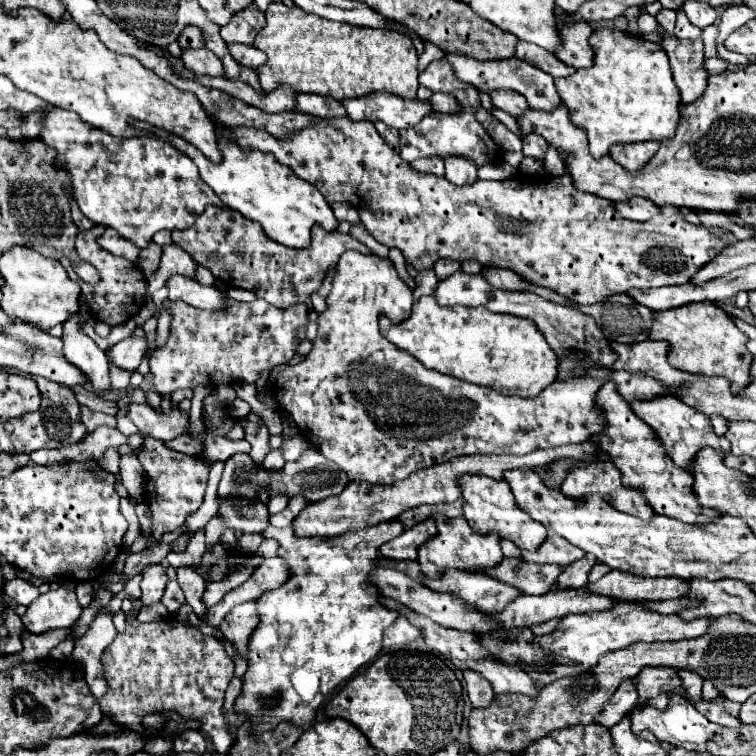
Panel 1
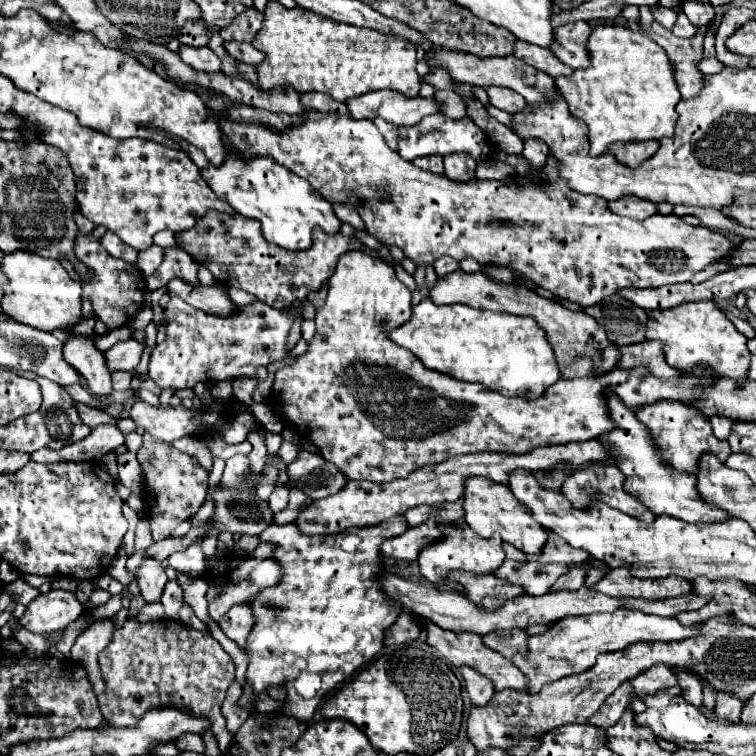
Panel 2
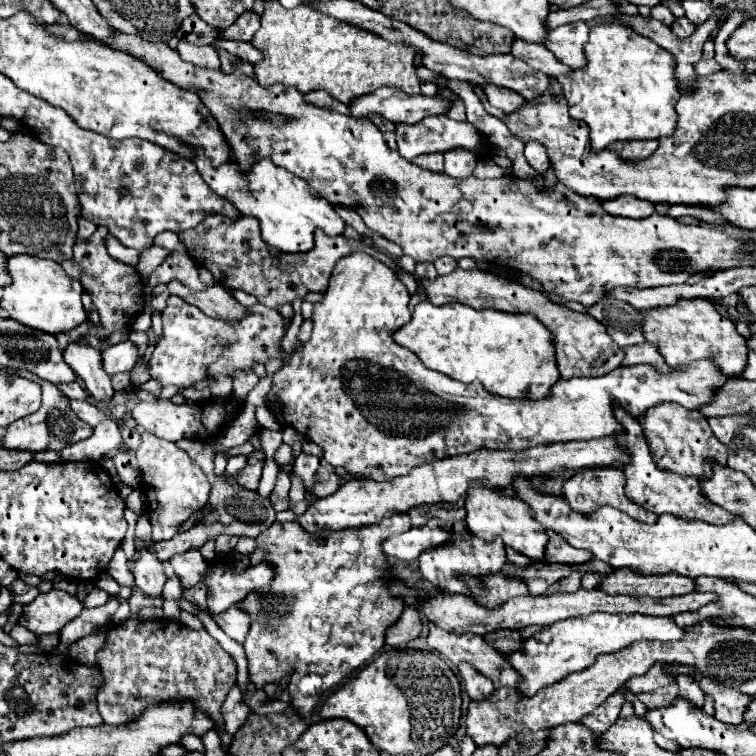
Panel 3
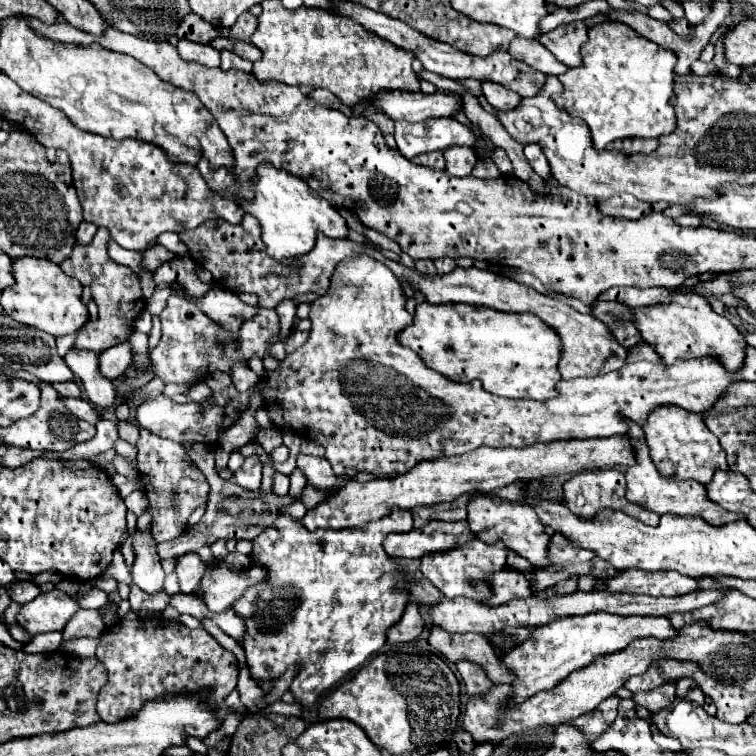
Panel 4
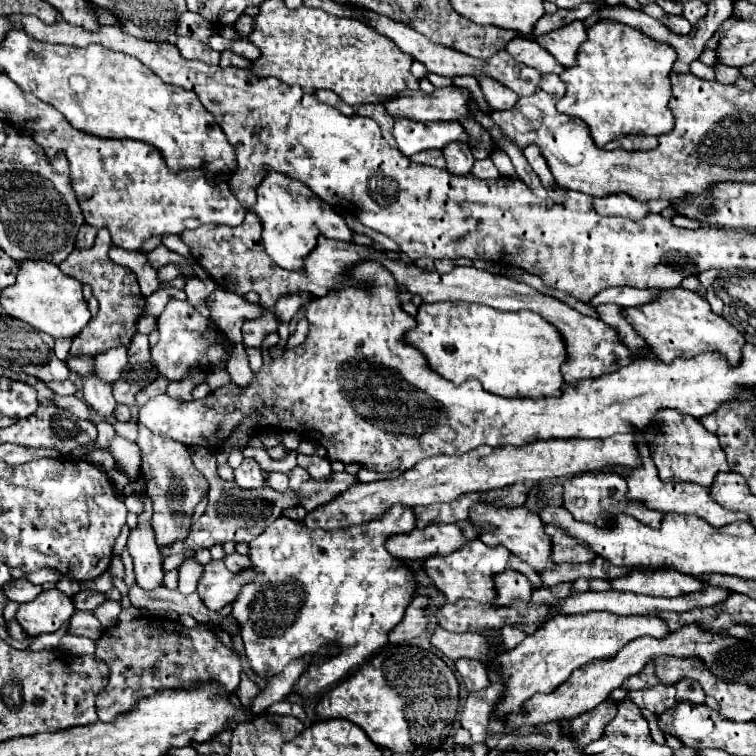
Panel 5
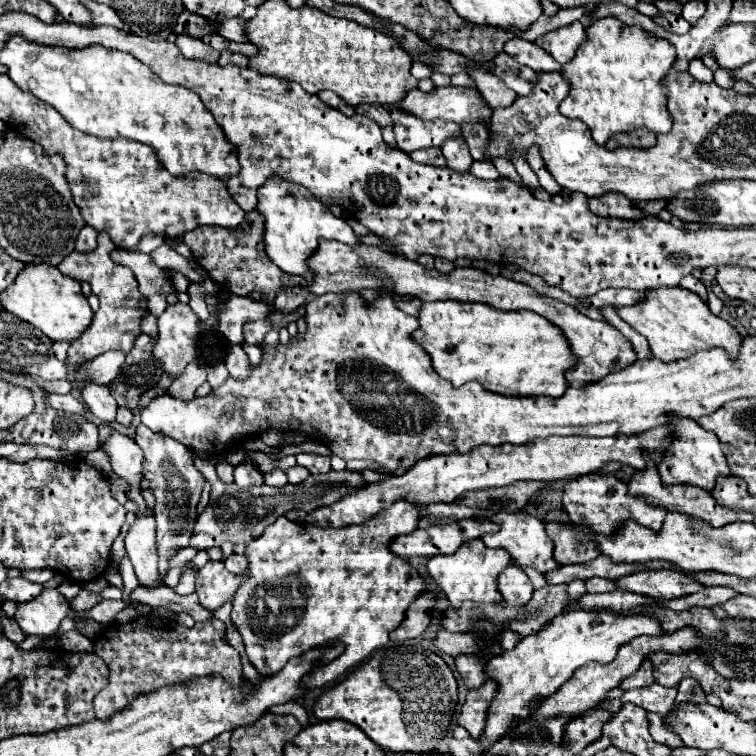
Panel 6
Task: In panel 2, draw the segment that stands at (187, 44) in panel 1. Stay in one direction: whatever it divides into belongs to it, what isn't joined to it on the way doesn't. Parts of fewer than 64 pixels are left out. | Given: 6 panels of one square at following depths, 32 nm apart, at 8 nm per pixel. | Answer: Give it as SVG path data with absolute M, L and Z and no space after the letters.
M184 24L178 40L180 40L180 44L188 44L194 48L206 46L208 44L208 28L204 28L204 24Z

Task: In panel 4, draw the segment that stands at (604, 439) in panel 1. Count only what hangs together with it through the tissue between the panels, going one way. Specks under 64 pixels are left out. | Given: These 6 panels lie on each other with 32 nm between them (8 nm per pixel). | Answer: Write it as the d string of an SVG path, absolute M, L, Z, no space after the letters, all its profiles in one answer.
M628 424L630 426L630 438L632 438L632 446L636 450L636 464L628 468L628 492L626 498L634 504L640 504L652 512L658 514L678 514L678 516L700 516L702 520L706 520L712 526L724 526L728 522L736 522L744 516L728 512L724 508L720 508L716 502L712 502L706 494L706 488L694 480L670 480L670 478L662 478L660 472L656 472L656 466L652 464L652 458L648 454L648 446L644 440L644 432L640 426L636 424Z

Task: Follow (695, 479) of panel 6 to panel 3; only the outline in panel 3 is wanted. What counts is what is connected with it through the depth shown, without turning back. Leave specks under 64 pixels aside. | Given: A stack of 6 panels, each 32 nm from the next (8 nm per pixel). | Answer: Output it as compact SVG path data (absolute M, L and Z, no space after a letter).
M658 404L656 408L650 408L642 416L644 434L652 452L652 458L656 458L656 466L660 470L676 472L680 476L694 476L698 480L712 476L712 464L726 466L728 450L726 446L712 434L706 418L700 412L692 412L686 408L680 408L680 404Z

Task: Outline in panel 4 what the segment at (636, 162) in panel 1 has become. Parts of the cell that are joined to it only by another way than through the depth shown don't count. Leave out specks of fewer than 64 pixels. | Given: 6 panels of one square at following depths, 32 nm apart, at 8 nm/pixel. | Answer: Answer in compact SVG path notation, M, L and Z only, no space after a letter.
M616 140L616 144L608 144L608 150L620 150L626 154L654 152L656 148L658 148L658 140Z

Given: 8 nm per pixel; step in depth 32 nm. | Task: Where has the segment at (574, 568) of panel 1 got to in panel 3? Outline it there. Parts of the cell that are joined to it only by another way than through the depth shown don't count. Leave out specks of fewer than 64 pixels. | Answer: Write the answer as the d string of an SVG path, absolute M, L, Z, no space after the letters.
M572 572L572 576L564 578L562 582L556 582L552 588L548 588L546 594L556 594L556 592L576 592L576 590L580 588L580 578L582 578L582 574Z

